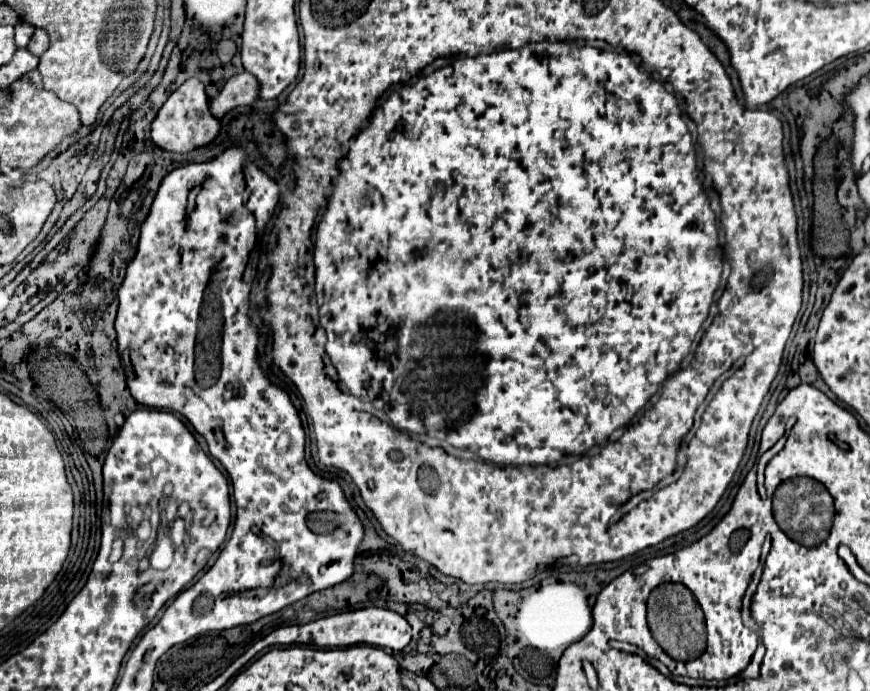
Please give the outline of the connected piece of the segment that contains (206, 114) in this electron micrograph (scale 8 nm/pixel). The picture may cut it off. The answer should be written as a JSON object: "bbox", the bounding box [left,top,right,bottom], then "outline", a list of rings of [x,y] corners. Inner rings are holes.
{"bbox":[152,77,220,153],"outline":[[[191,77],[182,83],[162,105],[162,109],[158,111],[154,123],[152,123],[152,141],[168,151],[174,153],[186,153],[190,149],[196,149],[200,145],[208,145],[220,129],[220,123],[216,117],[212,117],[210,109],[208,109],[208,97],[205,86],[199,79]]]}

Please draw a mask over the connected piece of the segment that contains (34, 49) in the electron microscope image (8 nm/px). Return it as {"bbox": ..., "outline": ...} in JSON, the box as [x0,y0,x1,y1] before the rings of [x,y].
{"bbox":[26,29,48,57],"outline":[[[36,29],[26,49],[28,49],[32,55],[40,57],[40,55],[42,55],[42,53],[48,49],[48,33],[46,33],[44,29]]]}

